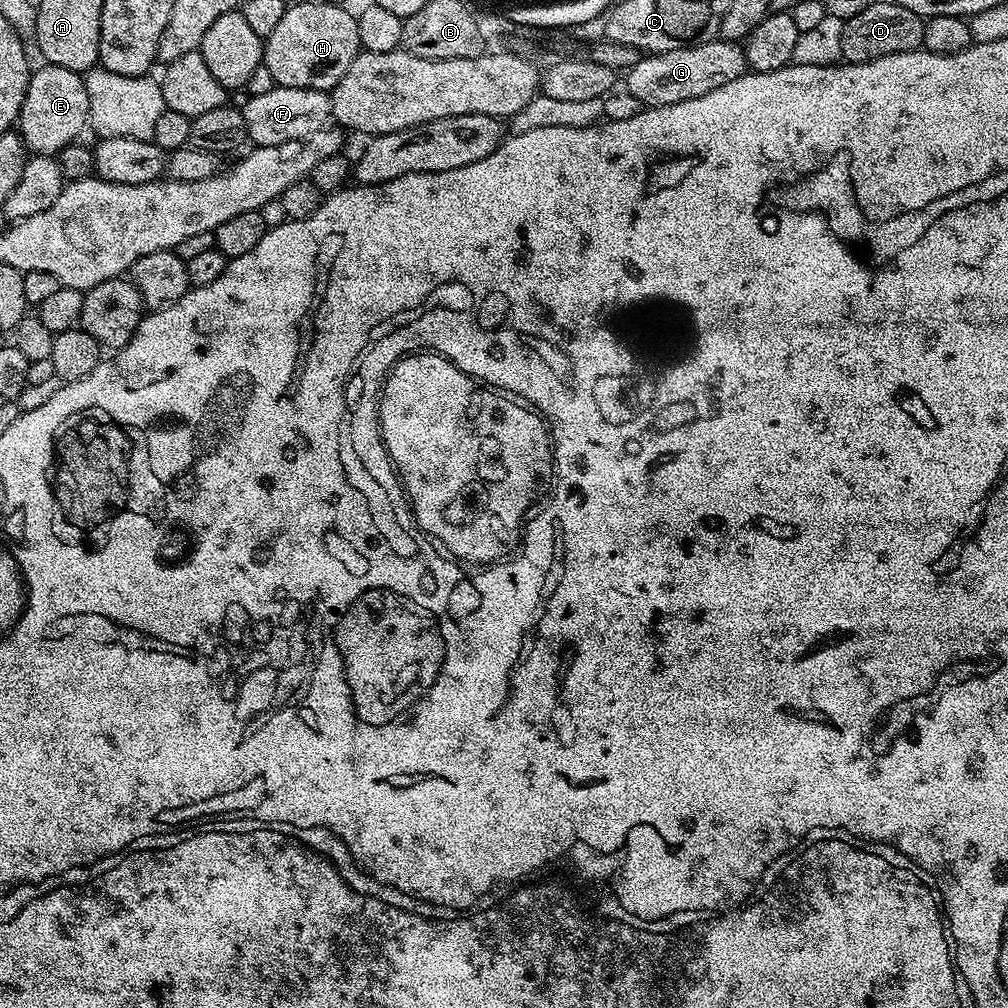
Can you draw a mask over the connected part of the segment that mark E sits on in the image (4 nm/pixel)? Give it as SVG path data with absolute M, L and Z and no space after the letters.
M45 63L28 77L28 89L20 107L18 131L24 147L37 156L55 157L77 139L83 128L89 127L88 95L84 76L62 66Z

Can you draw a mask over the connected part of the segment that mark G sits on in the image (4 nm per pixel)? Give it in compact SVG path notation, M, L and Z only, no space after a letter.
M707 40L694 46L682 46L678 50L666 50L641 55L634 66L622 76L623 91L634 94L644 108L674 106L678 102L690 102L690 98L702 98L726 82L745 75L743 47L735 40Z

